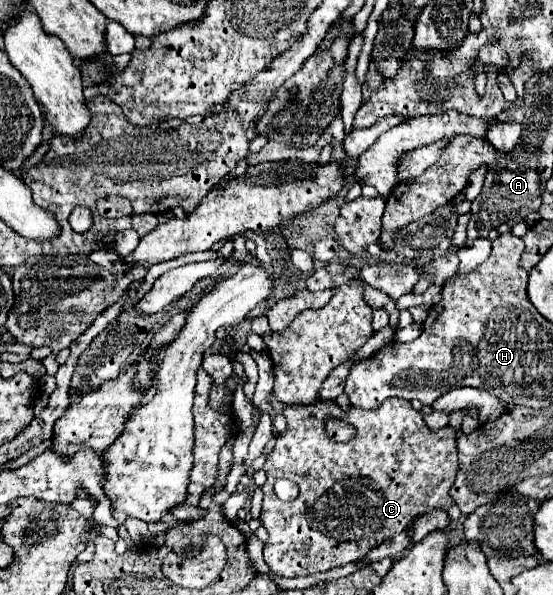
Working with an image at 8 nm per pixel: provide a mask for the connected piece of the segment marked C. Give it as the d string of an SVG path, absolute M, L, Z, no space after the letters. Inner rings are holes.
M386 399L378 409L360 409L360 407L354 407L350 405L348 411L344 411L336 401L318 401L310 403L310 405L288 405L284 409L284 417L288 421L288 431L284 435L276 435L276 445L274 449L268 453L268 459L266 459L266 465L264 465L264 471L268 475L268 481L264 483L262 491L264 491L264 505L262 505L262 513L260 513L260 521L262 525L268 529L268 541L264 545L264 561L268 563L268 567L280 575L280 577L300 577L300 575L312 575L312 573L320 573L320 571L328 571L328 569L334 569L334 567L340 567L340 565L346 565L346 563L352 563L352 561L358 561L358 559L364 559L366 553L370 549L374 549L376 545L380 545L382 541L390 539L392 535L398 535L402 531L406 531L408 523L412 521L412 517L418 517L420 513L426 513L428 509L450 509L454 505L452 497L450 497L450 487L454 485L454 479L456 479L456 473L458 473L458 457L456 457L456 431L446 425L446 427L440 427L440 429L430 429L426 427L424 423L424 415L422 411L416 411L412 409L410 401L404 401L404 399ZM326 415L334 415L334 417L346 417L346 421L350 425L356 427L356 437L352 443L334 443L334 441L328 441L326 433L324 433L324 425L322 425L322 417ZM280 477L286 477L290 481L294 481L298 487L300 487L300 495L294 499L294 501L280 501L276 495L274 495L274 483L280 479Z

